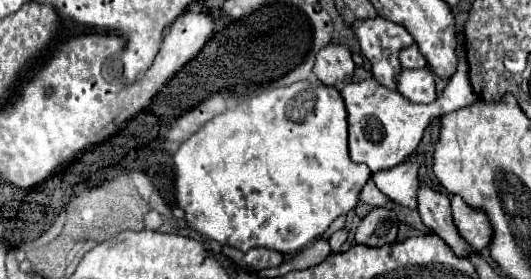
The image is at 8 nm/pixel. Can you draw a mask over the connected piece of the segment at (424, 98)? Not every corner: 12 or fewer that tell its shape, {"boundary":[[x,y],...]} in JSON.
{"boundary":[[428,67],[402,69],[396,91],[412,103],[436,99]]}

